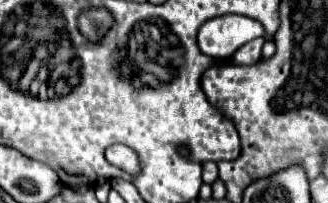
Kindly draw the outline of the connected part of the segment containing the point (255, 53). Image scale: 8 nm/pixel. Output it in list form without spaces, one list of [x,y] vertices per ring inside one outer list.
[[[255,38],[247,44],[243,44],[241,48],[237,48],[237,52],[231,56],[231,62],[235,64],[255,64],[261,58],[261,46],[263,46],[263,38]]]

